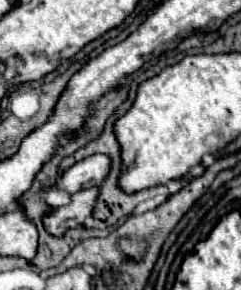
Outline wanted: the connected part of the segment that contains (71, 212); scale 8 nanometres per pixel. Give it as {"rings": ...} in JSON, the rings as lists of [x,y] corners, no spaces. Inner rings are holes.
{"rings":[[[98,188],[80,190],[80,192],[72,194],[72,198],[66,206],[50,208],[50,212],[46,212],[42,216],[46,232],[50,232],[56,238],[62,238],[70,228],[82,226],[84,220],[92,214],[96,194],[98,194]]]}

